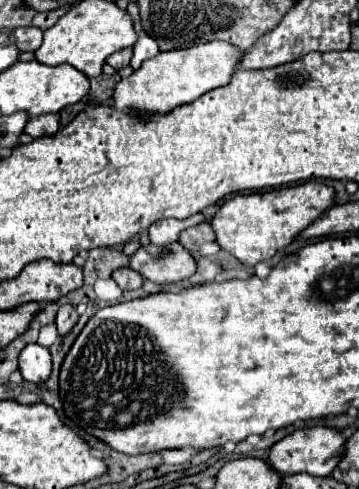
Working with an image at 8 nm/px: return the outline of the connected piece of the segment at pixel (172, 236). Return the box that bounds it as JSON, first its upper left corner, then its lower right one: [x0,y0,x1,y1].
[149,213,211,245]

